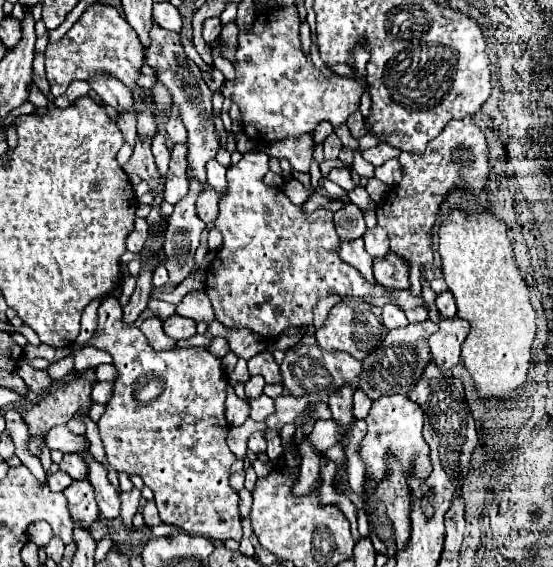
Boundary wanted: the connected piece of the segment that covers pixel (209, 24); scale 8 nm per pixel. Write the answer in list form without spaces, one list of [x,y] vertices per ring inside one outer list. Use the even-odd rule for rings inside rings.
[[[211,17],[211,19],[203,21],[203,39],[205,39],[207,47],[211,47],[211,43],[219,37],[219,33],[221,33],[219,17]]]

